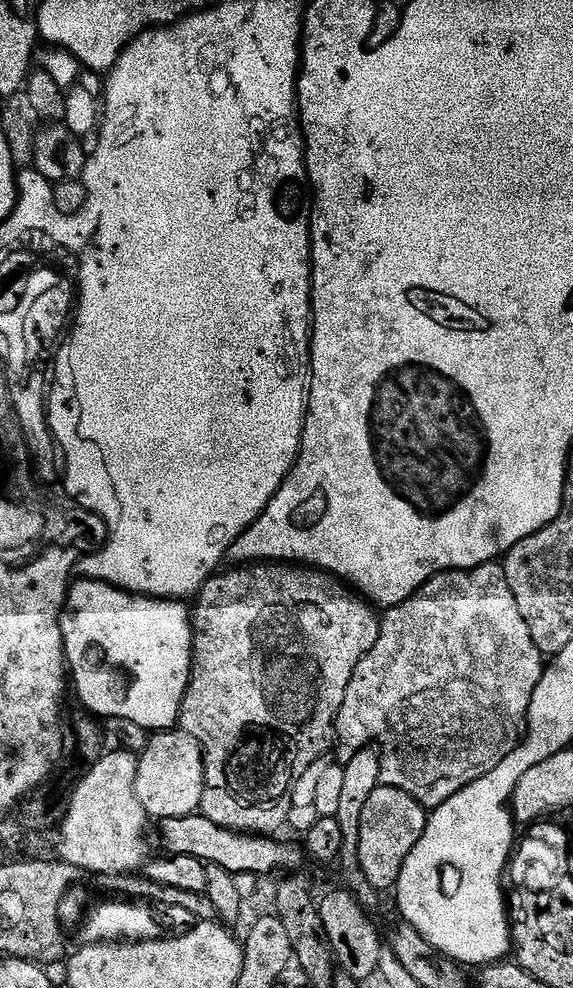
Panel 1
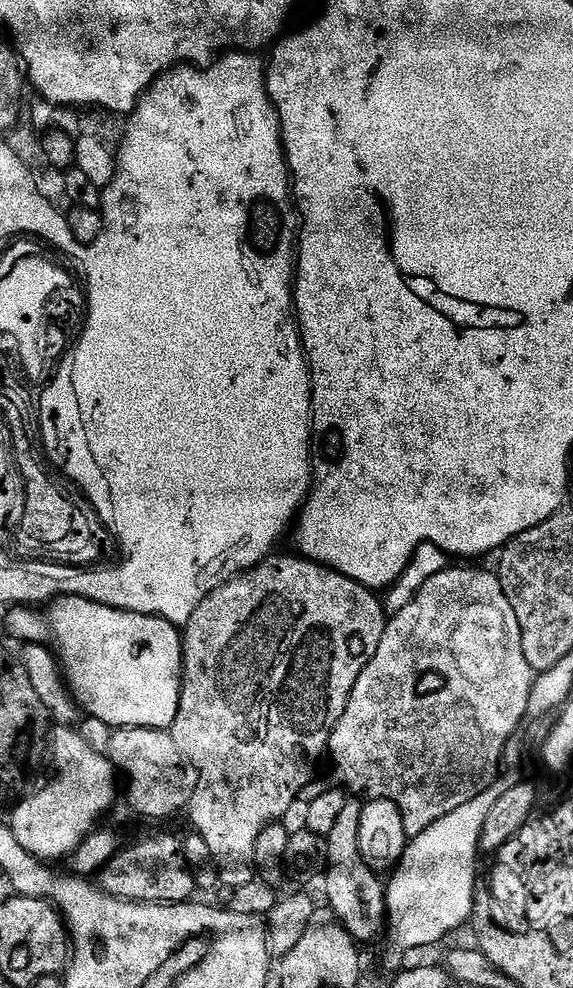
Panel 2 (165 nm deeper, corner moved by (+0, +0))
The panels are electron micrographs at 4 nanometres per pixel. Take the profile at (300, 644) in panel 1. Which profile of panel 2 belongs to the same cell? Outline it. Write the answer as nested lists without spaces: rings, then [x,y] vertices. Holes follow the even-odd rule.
[[[273,554],[263,563],[251,568],[249,572],[233,576],[221,588],[215,588],[202,602],[202,606],[198,606],[198,610],[194,610],[190,622],[183,625],[184,667],[182,669],[180,706],[170,731],[174,742],[178,742],[185,757],[194,765],[194,783],[192,795],[189,796],[186,805],[186,813],[188,812],[193,826],[196,827],[193,829],[203,836],[206,843],[214,850],[215,859],[222,869],[218,876],[221,885],[238,889],[254,879],[252,851],[256,845],[258,834],[262,834],[262,830],[266,830],[268,824],[283,821],[285,819],[283,816],[291,810],[292,803],[295,805],[299,801],[303,788],[317,779],[316,767],[319,766],[323,756],[325,759],[332,731],[335,730],[337,722],[340,721],[346,710],[348,699],[362,670],[366,670],[370,658],[374,658],[374,654],[378,654],[378,642],[382,642],[382,634],[388,625],[389,617],[386,615],[385,605],[382,603],[381,597],[379,600],[376,596],[379,595],[373,589],[346,578],[332,568],[317,564],[315,560],[309,560],[299,554],[293,554],[293,556]]]

